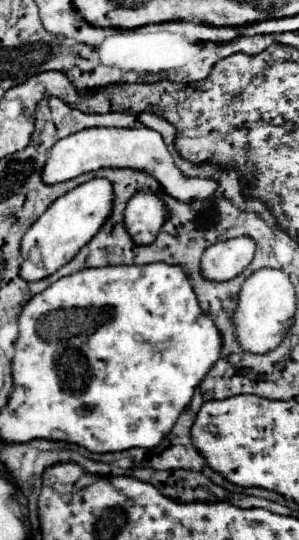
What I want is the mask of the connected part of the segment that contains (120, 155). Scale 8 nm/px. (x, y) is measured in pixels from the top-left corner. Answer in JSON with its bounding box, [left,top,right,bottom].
[41,127,215,203]

